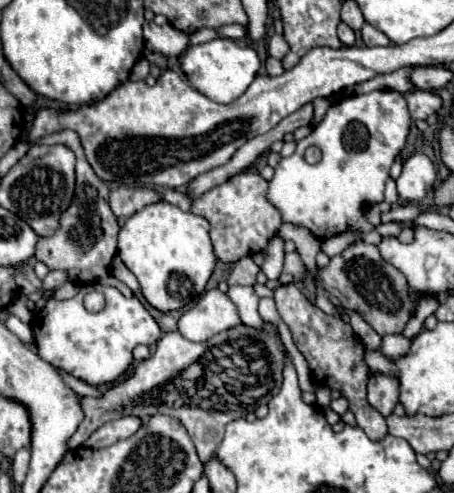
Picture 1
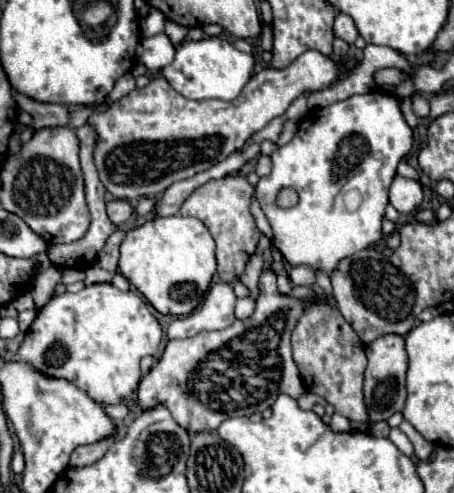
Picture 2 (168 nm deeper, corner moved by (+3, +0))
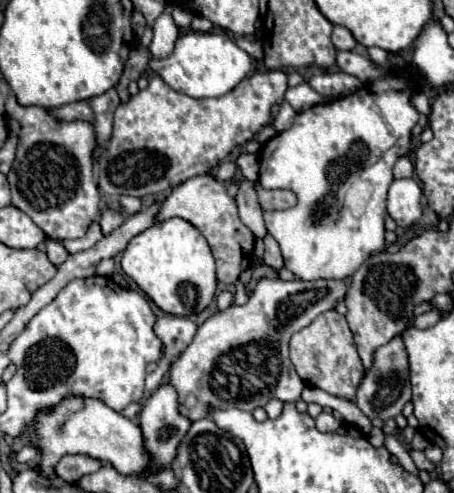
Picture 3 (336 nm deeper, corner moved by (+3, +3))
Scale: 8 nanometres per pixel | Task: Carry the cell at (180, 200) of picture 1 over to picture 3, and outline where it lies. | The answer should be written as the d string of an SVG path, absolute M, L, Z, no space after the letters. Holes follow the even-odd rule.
M121 195L119 199L119 205L121 205L121 209L127 213L127 215L133 215L133 213L137 213L139 209L141 209L141 201L137 199L137 197L129 197L129 195Z

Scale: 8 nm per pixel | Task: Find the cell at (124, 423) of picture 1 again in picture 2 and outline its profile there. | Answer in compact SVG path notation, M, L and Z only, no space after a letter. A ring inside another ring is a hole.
M117 434L109 436L109 440L99 440L97 444L85 444L85 446L79 446L73 454L71 454L71 462L69 466L87 466L87 464L93 464L95 460L99 460L111 446L113 442L117 440Z

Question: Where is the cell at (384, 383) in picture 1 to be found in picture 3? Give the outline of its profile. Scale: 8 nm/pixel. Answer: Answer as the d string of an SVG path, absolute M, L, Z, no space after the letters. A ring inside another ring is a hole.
M395 337L393 341L389 341L387 345L383 345L381 349L375 351L375 361L373 367L367 371L367 375L363 377L359 389L357 389L357 399L355 405L369 417L369 419L391 419L397 417L403 409L403 405L411 401L411 383L409 383L409 359L407 359L407 351L403 345L401 337Z

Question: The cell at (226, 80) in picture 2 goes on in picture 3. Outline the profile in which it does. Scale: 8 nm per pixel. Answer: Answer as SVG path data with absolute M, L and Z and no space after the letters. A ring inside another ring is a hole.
M187 31L183 33L175 49L169 57L163 59L151 59L149 69L155 71L163 81L175 89L177 93L185 93L189 97L205 99L205 97L221 97L235 89L241 79L245 79L251 73L251 57L239 49L229 35L225 33L199 33L199 31Z

